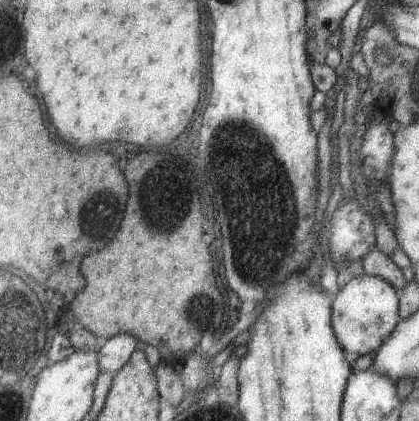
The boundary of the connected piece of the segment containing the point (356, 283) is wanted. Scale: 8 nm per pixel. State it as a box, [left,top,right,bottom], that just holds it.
[330,274,400,356]

